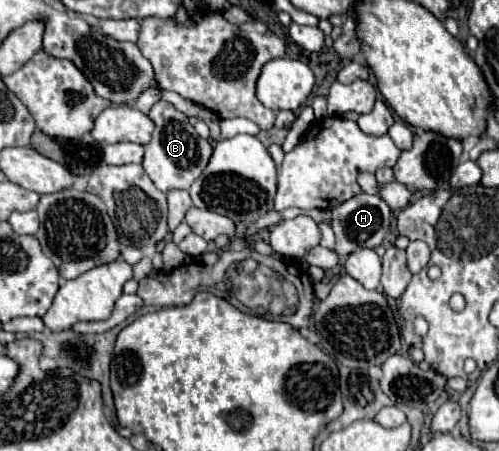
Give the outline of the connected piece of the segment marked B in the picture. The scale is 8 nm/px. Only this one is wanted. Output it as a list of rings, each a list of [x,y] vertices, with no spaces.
[[[158,101],[150,109],[148,117],[156,123],[156,129],[152,133],[152,141],[144,147],[144,171],[162,193],[174,189],[190,189],[190,185],[202,175],[204,167],[208,165],[208,159],[212,157],[212,145],[194,131],[184,113],[180,113],[174,105],[166,101]]]

